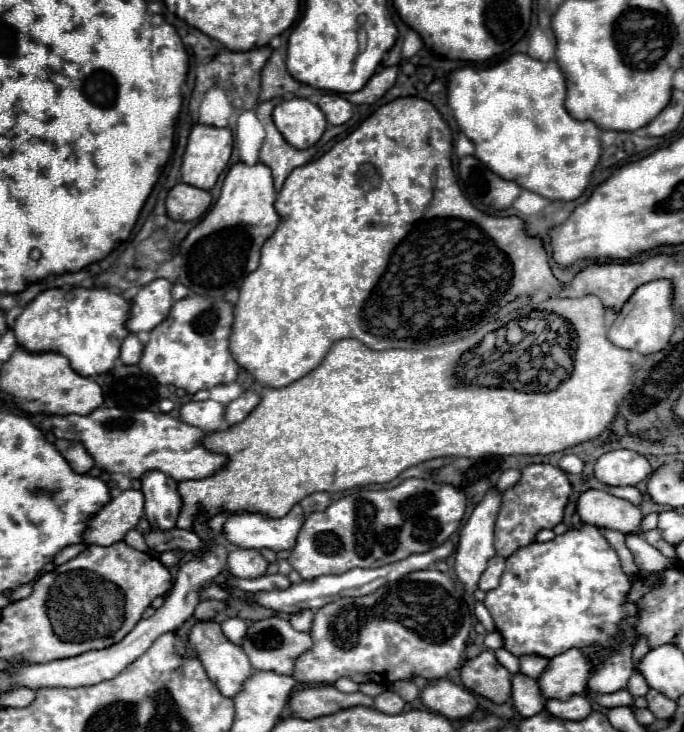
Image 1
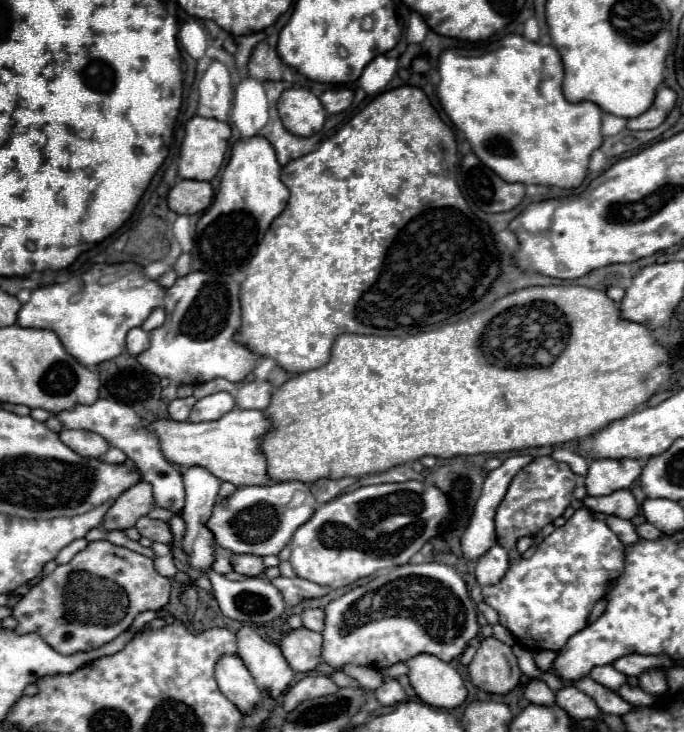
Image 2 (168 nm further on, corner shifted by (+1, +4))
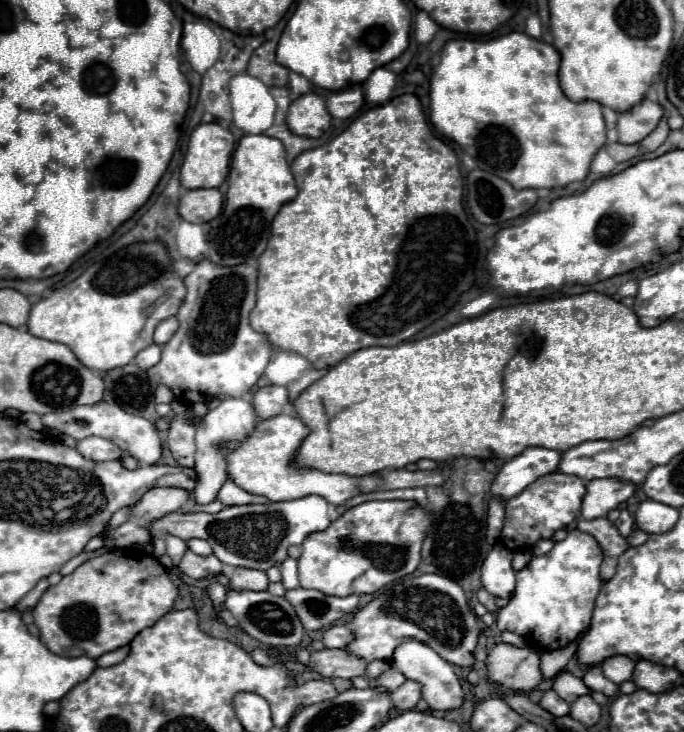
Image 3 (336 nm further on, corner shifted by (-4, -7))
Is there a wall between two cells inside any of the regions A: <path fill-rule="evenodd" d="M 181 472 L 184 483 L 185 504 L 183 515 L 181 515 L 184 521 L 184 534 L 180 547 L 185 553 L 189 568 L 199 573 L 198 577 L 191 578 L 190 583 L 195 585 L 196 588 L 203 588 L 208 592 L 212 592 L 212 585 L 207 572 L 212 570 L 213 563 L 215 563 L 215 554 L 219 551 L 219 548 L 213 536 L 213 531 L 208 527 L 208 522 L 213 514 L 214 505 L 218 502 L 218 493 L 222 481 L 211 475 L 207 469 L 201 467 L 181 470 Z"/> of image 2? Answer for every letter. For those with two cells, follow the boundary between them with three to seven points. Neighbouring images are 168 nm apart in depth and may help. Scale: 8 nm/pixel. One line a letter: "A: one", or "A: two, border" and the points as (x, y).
A: one

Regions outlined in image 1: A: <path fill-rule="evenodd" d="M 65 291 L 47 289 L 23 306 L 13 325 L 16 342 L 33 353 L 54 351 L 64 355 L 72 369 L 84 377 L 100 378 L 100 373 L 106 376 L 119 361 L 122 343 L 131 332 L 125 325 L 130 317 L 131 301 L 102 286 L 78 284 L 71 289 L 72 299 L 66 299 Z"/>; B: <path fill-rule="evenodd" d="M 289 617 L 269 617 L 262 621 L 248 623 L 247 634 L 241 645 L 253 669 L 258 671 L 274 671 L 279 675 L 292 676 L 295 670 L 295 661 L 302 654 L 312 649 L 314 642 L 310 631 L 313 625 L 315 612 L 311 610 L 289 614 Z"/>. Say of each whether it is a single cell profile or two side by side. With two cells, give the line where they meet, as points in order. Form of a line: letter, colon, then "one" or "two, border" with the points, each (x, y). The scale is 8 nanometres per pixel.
A: one
B: two, border (288, 618), (288, 622), (294, 628), (309, 632)

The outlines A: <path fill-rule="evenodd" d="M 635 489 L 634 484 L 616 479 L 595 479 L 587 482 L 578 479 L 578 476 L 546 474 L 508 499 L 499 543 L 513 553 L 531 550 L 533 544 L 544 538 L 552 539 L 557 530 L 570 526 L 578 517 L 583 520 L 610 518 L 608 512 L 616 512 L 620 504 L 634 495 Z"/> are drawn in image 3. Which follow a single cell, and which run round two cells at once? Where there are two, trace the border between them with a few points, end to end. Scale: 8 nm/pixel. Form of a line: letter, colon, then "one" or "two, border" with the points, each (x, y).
A: two, border (588, 482), (585, 485), (584, 495), (581, 500), (579, 516)

